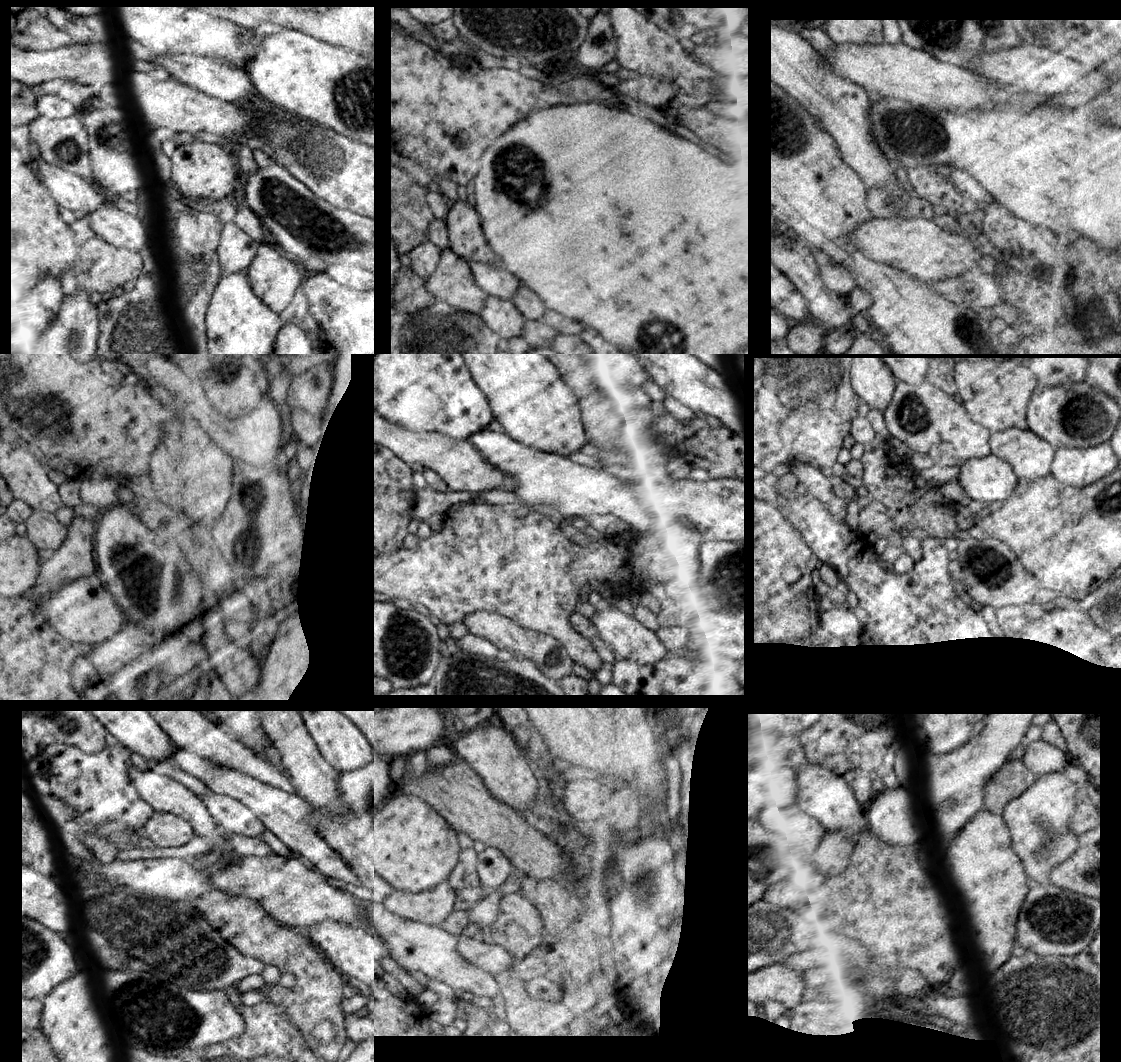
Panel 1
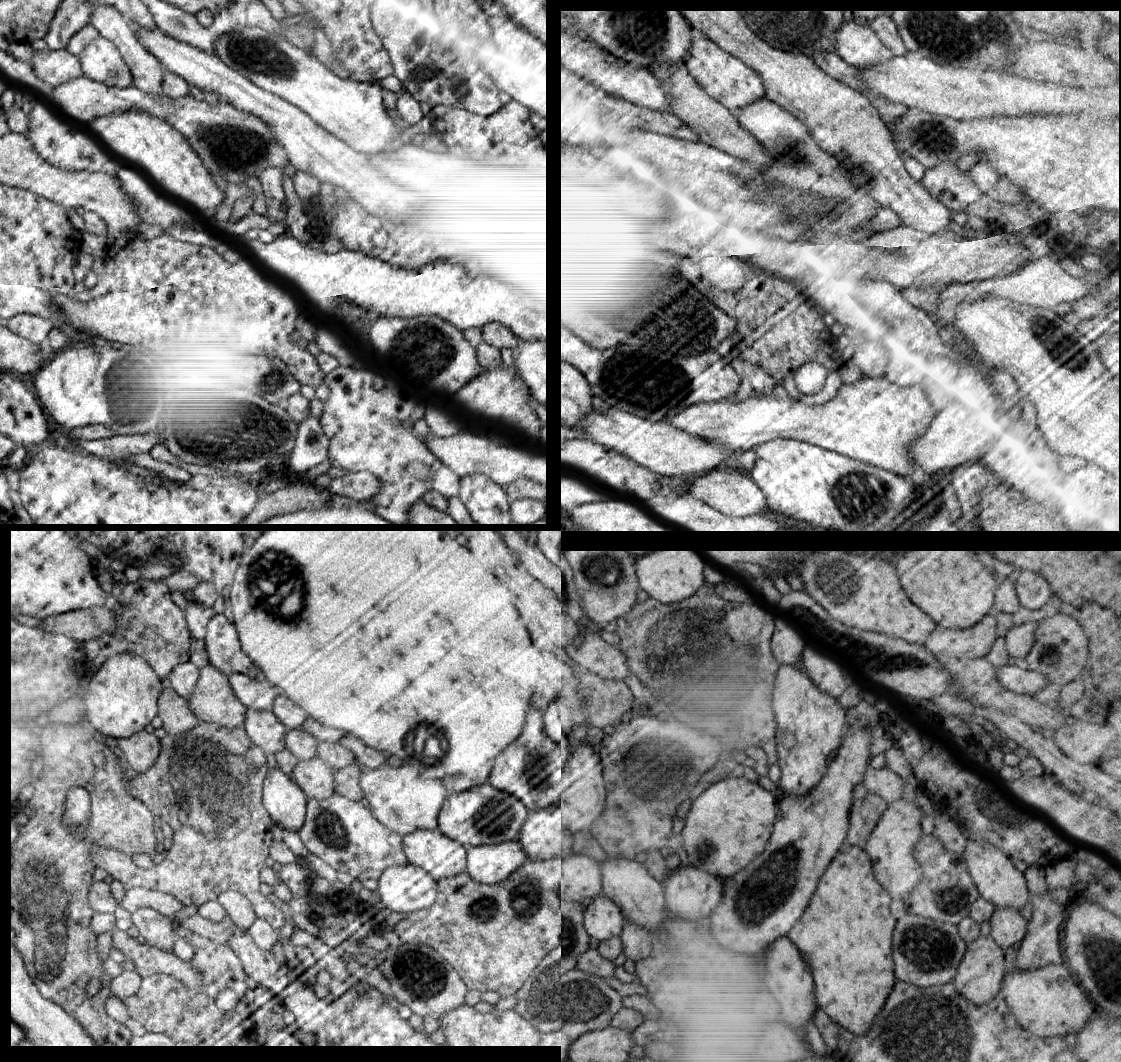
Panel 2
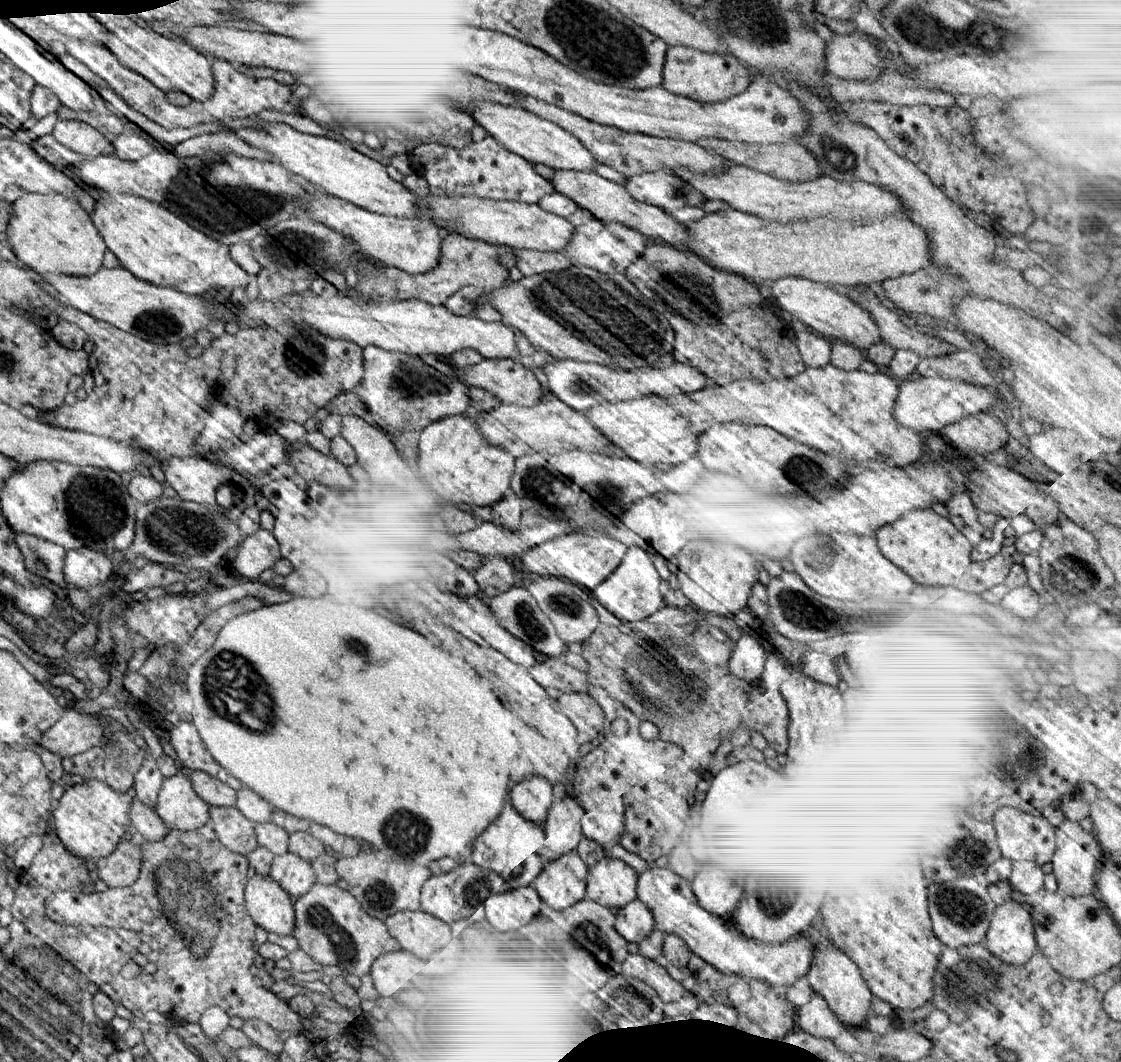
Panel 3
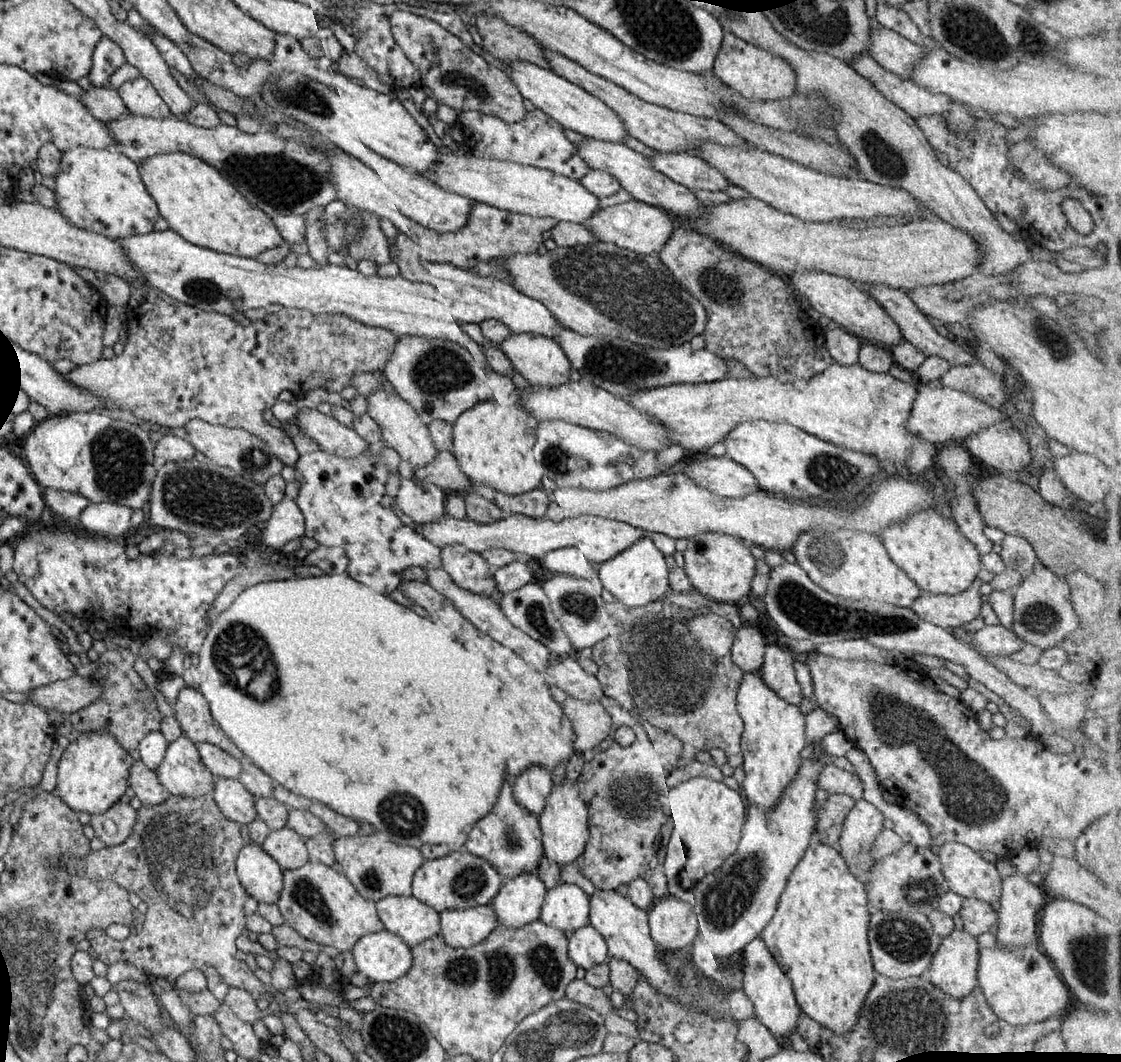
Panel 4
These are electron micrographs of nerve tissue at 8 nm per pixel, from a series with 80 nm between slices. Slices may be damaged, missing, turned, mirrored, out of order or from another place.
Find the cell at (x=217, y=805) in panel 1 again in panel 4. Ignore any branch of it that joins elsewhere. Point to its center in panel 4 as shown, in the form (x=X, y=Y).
(x=684, y=169)

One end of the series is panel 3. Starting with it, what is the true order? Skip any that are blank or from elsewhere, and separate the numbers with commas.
3, 4, 2, 1

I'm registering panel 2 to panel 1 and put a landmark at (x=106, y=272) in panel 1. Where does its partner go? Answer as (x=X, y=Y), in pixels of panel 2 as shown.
(x=601, y=707)

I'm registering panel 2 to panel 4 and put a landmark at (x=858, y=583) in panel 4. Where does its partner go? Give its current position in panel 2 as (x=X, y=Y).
(x=873, y=619)

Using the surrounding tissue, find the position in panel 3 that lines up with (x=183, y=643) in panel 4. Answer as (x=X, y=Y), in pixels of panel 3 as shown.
(x=171, y=678)

